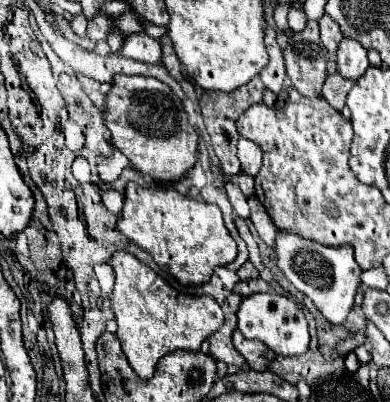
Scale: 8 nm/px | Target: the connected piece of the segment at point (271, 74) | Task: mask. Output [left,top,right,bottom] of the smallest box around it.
[259,26,285,94]

